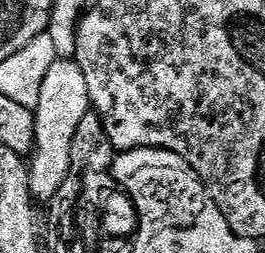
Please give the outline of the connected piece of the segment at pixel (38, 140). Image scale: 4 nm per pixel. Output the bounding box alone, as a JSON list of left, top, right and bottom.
[28,59,91,204]

